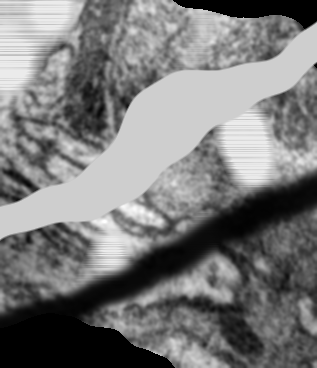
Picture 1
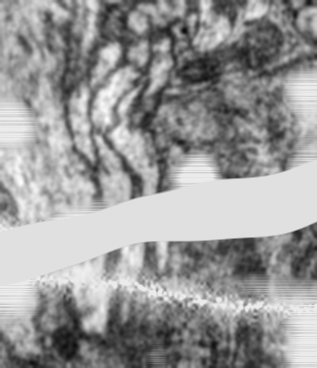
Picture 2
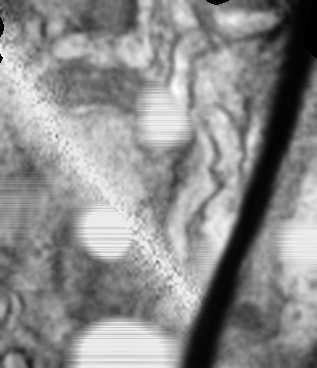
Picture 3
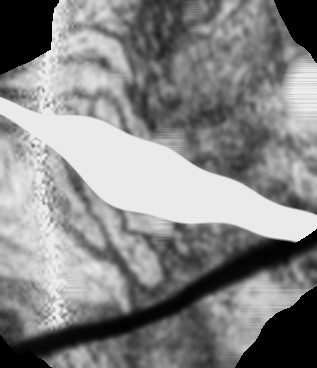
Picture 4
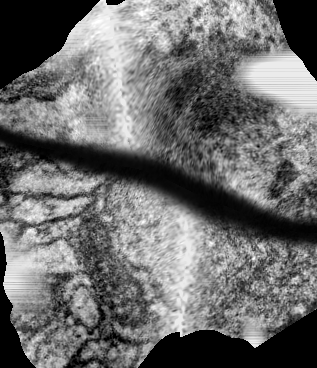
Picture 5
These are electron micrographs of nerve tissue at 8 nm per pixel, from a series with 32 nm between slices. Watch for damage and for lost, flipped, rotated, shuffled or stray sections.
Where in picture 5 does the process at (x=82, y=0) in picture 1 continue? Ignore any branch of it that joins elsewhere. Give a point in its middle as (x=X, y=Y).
(x=85, y=307)

